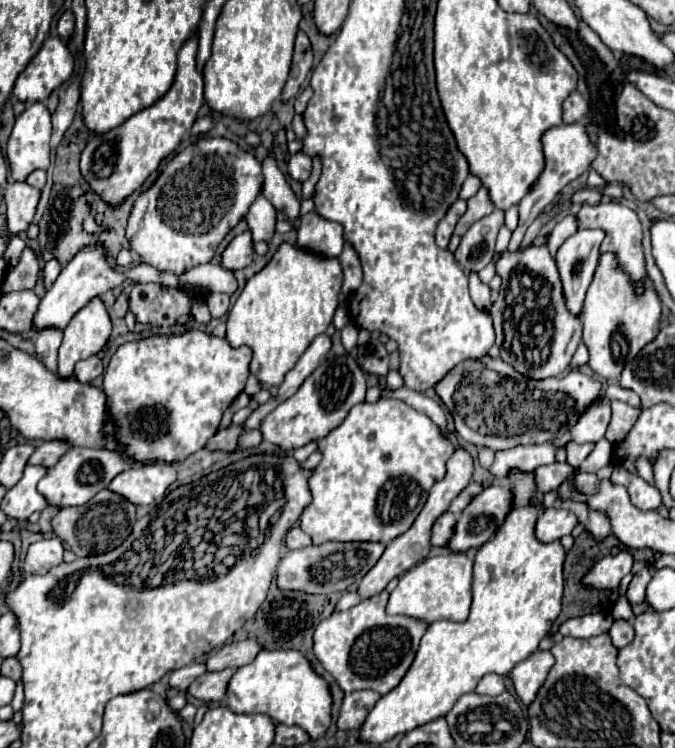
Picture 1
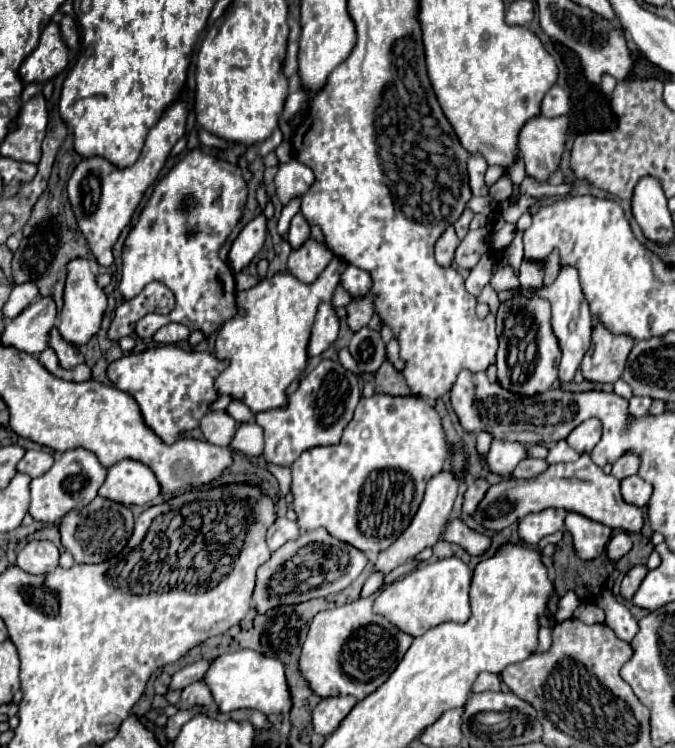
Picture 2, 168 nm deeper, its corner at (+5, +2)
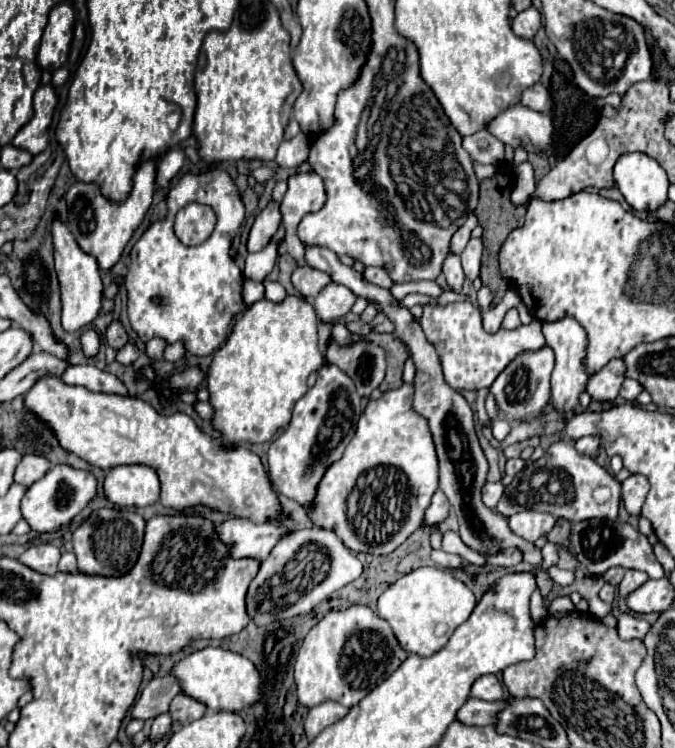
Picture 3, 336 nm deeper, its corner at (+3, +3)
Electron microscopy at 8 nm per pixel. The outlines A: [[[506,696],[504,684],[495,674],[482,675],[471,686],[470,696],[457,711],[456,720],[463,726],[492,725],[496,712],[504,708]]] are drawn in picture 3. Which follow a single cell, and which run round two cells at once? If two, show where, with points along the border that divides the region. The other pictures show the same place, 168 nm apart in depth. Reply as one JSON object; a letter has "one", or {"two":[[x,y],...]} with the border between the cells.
{"A":{"two":[[469,696],[489,701],[503,700]]}}

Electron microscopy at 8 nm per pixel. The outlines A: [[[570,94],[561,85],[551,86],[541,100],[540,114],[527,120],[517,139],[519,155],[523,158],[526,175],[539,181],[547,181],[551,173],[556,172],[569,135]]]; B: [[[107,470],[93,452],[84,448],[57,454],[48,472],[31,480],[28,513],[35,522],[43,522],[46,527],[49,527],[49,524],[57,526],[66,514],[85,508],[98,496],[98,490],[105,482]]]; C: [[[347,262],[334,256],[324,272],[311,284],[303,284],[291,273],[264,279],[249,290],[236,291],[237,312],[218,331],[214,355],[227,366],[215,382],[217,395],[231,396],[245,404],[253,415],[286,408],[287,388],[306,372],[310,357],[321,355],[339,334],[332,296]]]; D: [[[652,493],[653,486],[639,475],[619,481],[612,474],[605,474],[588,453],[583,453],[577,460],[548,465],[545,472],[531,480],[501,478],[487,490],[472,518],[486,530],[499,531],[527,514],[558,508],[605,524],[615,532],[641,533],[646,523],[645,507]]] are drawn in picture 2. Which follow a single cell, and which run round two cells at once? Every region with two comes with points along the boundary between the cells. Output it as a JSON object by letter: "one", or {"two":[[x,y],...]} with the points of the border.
{"A":{"two":[[540,112],[547,117],[567,115]]},"B":"one","C":{"two":[[331,301],[323,301],[316,308],[307,344],[309,357]]},"D":{"two":[[620,481],[619,490],[621,496],[628,503],[644,509]]}}

